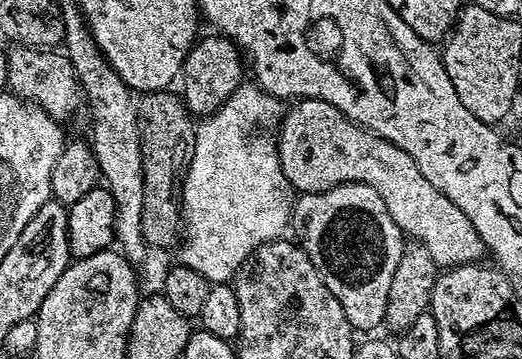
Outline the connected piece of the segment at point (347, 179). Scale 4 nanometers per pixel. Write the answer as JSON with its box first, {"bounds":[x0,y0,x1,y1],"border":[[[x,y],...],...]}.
{"bounds":[275,97,486,267],"border":[[[306,97],[290,104],[279,122],[275,142],[283,174],[298,194],[331,191],[337,185],[375,187],[375,191],[379,191],[379,199],[387,203],[387,211],[391,211],[391,219],[395,219],[402,234],[427,247],[428,254],[438,267],[472,265],[484,258],[481,256],[486,256],[483,239],[475,231],[471,219],[467,219],[467,215],[463,215],[463,211],[459,211],[459,207],[455,207],[455,203],[451,203],[451,199],[447,199],[443,191],[431,187],[431,183],[423,179],[423,171],[415,167],[415,159],[411,159],[407,151],[395,147],[395,143],[375,135],[369,129],[362,129],[354,121],[348,121],[338,109],[331,107],[331,103]]]}

